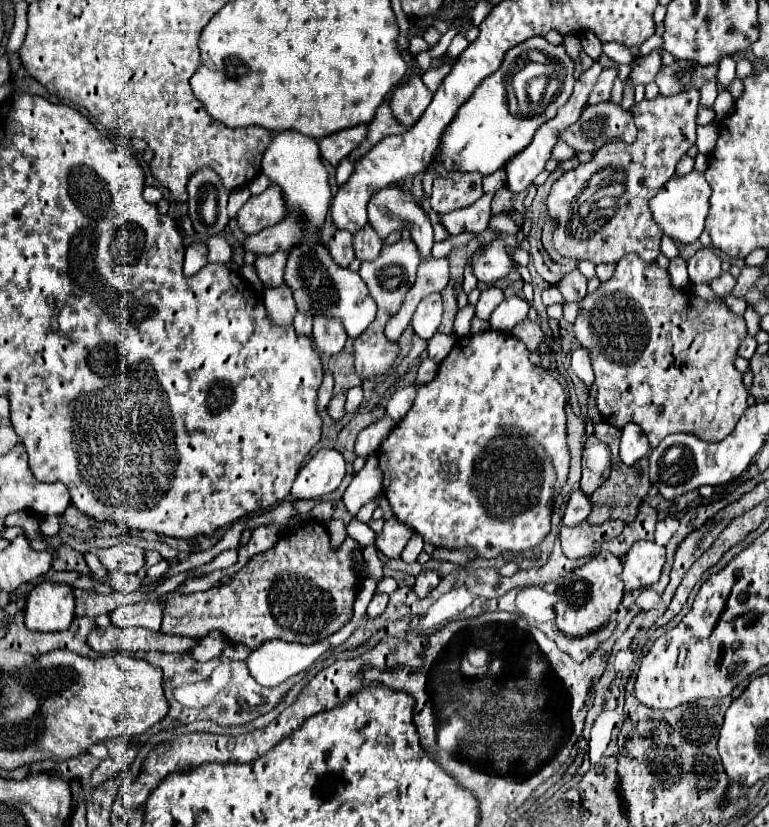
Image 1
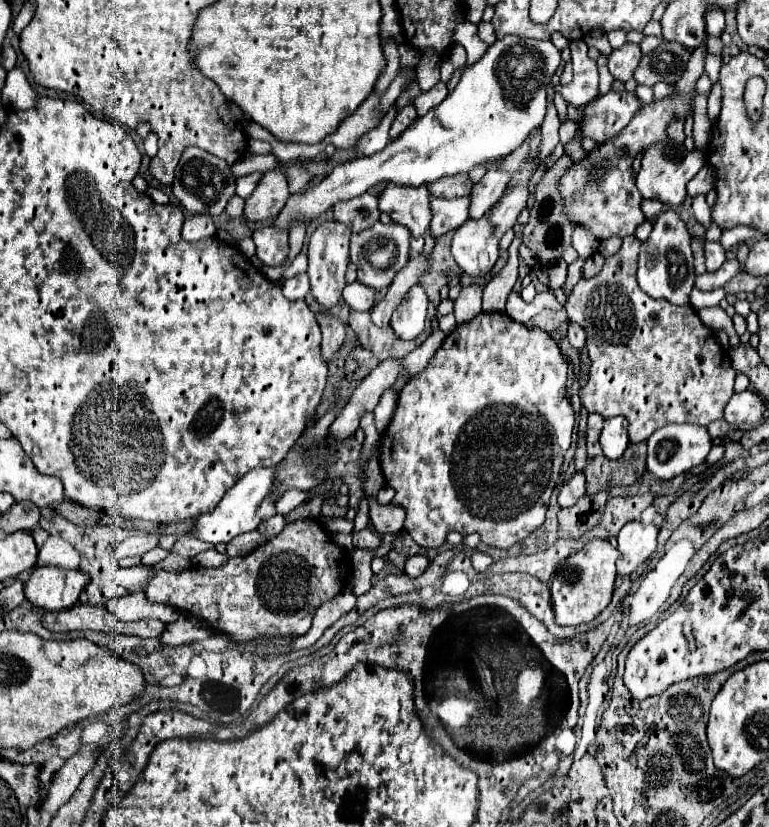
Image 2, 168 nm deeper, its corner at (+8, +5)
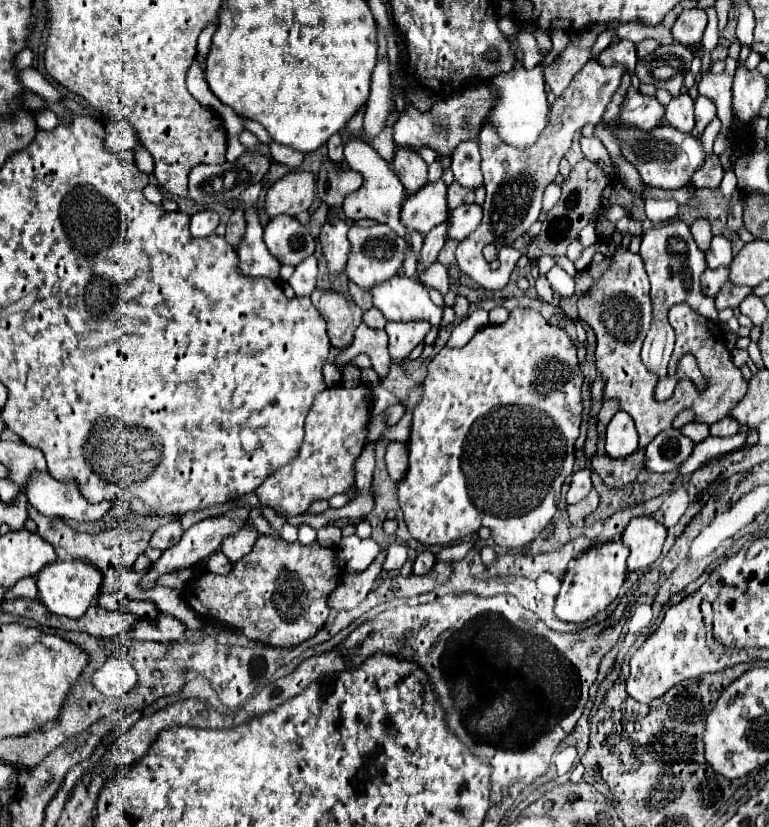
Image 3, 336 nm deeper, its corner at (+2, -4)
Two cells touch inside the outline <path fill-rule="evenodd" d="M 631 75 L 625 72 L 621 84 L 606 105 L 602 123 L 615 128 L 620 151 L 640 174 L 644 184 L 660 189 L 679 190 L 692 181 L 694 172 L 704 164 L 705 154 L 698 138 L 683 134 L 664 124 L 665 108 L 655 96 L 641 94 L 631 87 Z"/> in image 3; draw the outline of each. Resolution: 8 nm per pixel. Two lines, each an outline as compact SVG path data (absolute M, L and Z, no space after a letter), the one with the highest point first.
M625 72L622 75L621 84L612 95L610 102L606 105L602 123L615 128L620 142L620 151L640 174L644 184L660 189L679 190L692 181L694 172L704 164L705 154L698 138L692 134L683 134L667 124L659 124L656 128L643 131L633 127L626 127L620 122L619 113L621 104L629 87L631 87L631 75Z
M629 87L621 104L621 123L626 127L648 131L662 124L664 117L665 108L655 96L644 96L636 88Z

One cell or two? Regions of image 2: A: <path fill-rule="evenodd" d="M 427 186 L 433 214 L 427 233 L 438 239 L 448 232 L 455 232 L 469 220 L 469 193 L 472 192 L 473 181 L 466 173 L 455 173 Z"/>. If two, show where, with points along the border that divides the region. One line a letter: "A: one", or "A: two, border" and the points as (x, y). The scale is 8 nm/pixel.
A: two, border (431, 196), (444, 198), (455, 196), (468, 197)

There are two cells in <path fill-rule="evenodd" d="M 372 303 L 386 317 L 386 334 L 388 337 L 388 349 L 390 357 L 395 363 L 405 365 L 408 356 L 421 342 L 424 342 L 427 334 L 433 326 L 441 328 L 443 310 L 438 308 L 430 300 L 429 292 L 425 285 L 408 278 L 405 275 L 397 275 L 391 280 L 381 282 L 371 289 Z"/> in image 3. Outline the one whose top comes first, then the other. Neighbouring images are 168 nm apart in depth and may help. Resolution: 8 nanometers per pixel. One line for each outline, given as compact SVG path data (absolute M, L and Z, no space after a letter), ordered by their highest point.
M397 275L391 280L381 282L371 289L372 303L380 310L387 321L428 321L441 328L443 310L430 300L425 285Z
M423 320L388 321L385 331L392 361L404 366L408 362L409 354L424 342L431 328L430 322Z

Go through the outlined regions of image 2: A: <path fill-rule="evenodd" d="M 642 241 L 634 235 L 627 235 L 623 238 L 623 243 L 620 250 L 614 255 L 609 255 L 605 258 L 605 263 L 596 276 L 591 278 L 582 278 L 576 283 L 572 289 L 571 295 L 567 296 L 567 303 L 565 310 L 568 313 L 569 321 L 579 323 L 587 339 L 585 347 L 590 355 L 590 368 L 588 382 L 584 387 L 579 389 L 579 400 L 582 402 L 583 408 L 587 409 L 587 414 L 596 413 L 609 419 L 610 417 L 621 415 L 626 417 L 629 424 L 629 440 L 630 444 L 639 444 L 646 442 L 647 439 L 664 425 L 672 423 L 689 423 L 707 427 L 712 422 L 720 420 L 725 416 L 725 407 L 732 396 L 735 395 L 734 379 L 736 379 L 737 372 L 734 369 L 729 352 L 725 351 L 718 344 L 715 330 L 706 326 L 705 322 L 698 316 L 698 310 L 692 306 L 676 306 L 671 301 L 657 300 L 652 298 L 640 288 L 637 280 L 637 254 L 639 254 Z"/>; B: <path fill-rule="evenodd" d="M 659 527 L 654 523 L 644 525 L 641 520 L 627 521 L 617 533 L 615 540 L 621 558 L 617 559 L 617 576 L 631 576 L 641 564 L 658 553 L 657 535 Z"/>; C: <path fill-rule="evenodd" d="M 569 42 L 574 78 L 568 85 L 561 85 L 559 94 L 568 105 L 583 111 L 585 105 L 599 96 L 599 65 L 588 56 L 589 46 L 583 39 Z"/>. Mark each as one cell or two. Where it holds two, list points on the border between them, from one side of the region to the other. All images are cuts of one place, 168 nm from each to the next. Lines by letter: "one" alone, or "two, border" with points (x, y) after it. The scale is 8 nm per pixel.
A: one
B: one
C: one

